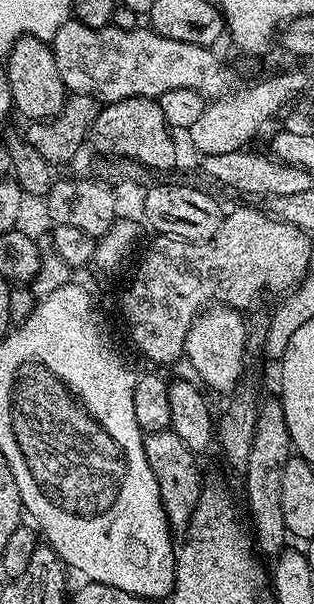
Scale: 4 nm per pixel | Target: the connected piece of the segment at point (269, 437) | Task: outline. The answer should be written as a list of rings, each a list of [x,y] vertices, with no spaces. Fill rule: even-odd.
[[[278,398],[265,399],[258,404],[259,416],[253,433],[253,450],[249,453],[249,465],[247,472],[241,476],[241,483],[247,490],[247,511],[251,514],[249,527],[253,532],[254,546],[264,556],[267,554],[275,557],[289,543],[285,516],[281,514],[281,469],[285,469],[285,461],[293,458],[293,448],[289,437],[289,425],[285,425],[285,409],[282,402]]]

